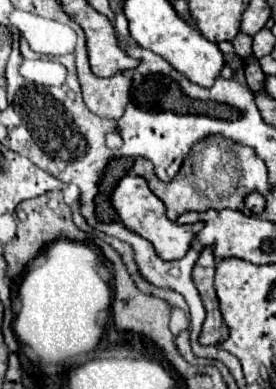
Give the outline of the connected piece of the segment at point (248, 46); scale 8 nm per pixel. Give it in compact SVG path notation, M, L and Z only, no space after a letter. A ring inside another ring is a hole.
M238 33L234 39L232 39L232 45L234 45L234 51L244 59L244 57L250 57L252 55L252 37L246 35L246 33Z

